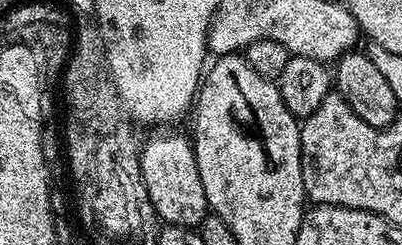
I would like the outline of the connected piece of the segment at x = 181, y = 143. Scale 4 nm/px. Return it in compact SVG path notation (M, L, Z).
M162 134L141 143L136 166L150 197L150 203L159 219L167 226L201 227L206 219L208 207L204 196L204 184L200 184L200 172L196 164L191 139L182 134Z

